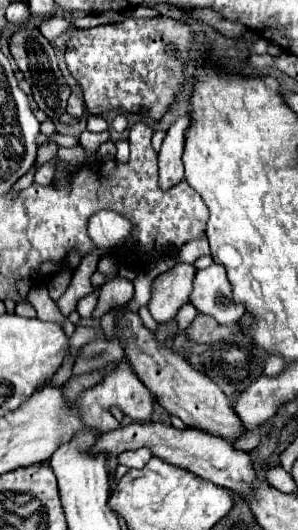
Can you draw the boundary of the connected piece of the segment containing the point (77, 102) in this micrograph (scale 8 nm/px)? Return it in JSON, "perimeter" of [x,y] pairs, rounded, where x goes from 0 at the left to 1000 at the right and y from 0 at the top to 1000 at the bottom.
{"perimeter":[[[238,181],[232,185],[232,200],[225,200],[225,211],[245,219],[245,223],[272,223],[279,211],[285,211],[285,192],[279,192],[279,181]]]}

